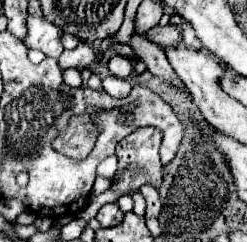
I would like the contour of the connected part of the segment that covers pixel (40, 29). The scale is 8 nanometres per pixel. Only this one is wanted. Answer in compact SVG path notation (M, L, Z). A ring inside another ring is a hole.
M28 16L26 22L28 22L28 38L24 40L24 44L28 48L42 50L48 56L62 54L64 48L60 44L60 28L54 28L54 24L36 16Z

